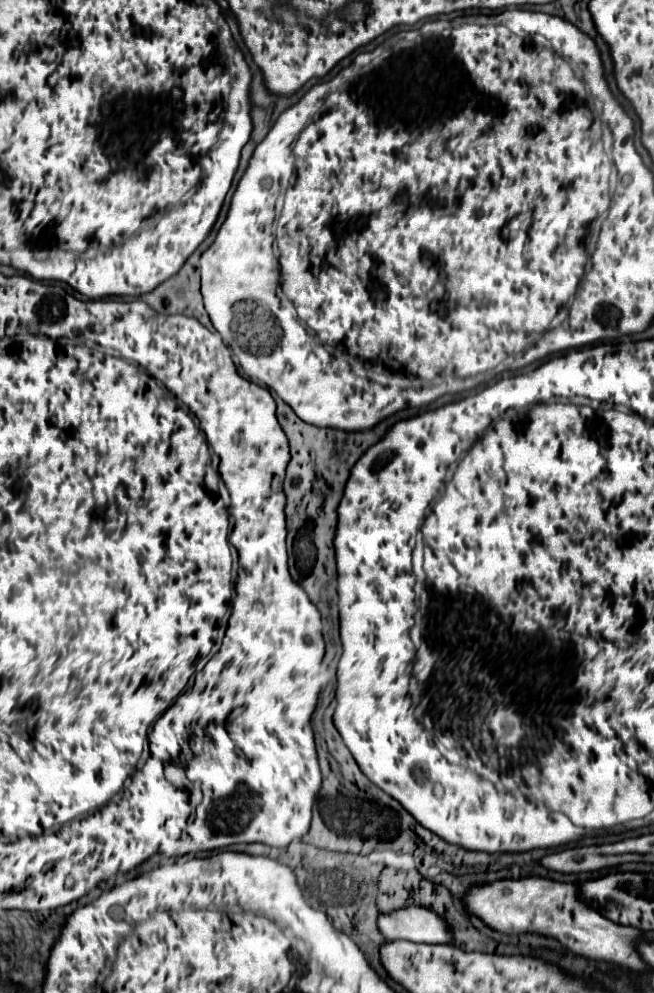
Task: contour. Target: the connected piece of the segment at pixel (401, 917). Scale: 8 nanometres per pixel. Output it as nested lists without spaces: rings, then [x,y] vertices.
[[[404,906],[388,914],[380,914],[378,926],[388,940],[408,940],[424,944],[450,944],[452,930],[446,920],[424,906]]]

